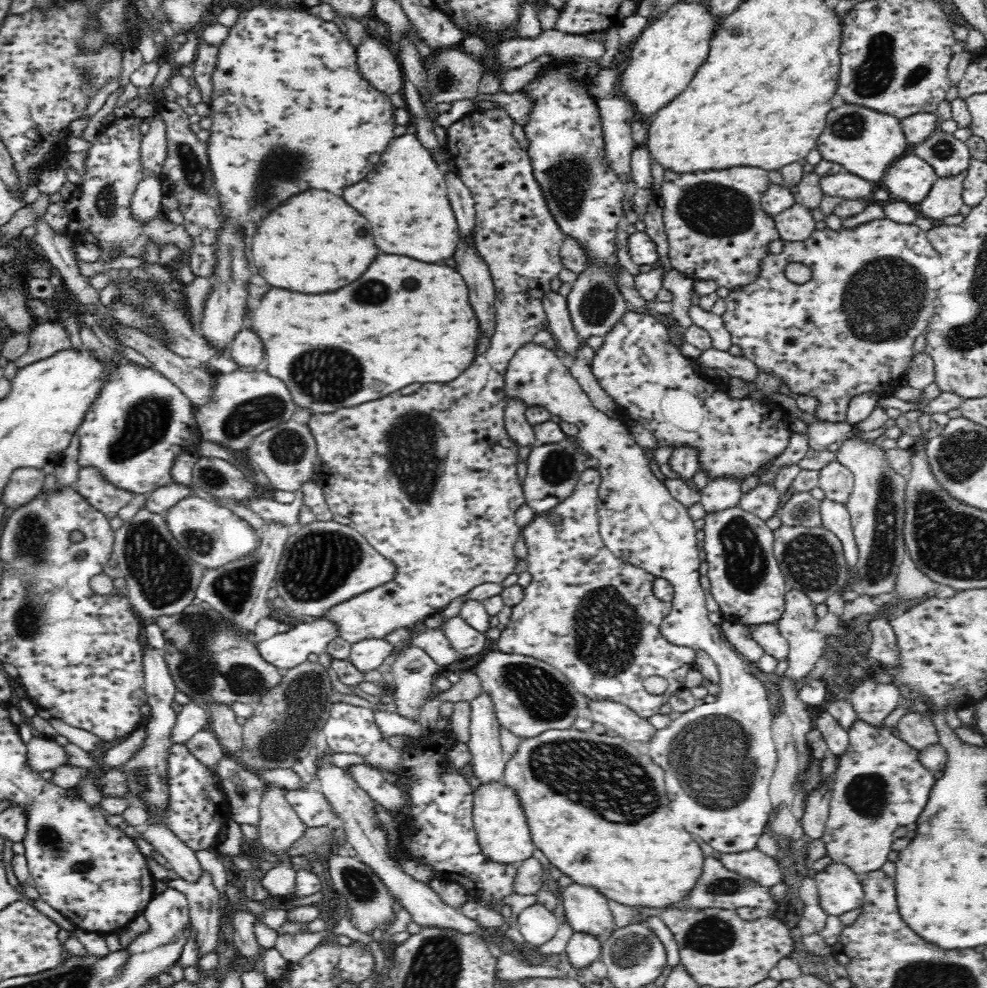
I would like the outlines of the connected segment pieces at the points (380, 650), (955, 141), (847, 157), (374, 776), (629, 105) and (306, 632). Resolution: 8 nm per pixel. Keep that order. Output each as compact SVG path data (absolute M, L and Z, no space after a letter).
M366 637L351 644L349 658L361 672L368 672L383 667L391 658L395 647L384 637Z
M934 129L915 148L916 155L933 166L937 176L953 175L968 168L971 155L964 140L955 133Z
M844 101L842 106L832 108L826 116L826 128L818 136L816 148L822 158L838 163L848 173L858 175L870 182L880 182L885 170L906 150L907 143L900 117Z
M351 764L346 769L357 785L385 810L396 810L403 805L400 790L392 786L377 770L364 764Z
M613 93L597 103L606 139L606 159L624 182L630 182L632 152L639 147L632 137L631 127L638 117L636 105L628 97Z
M318 617L308 622L299 621L289 631L276 633L259 642L258 650L266 661L285 671L300 664L310 654L325 653L328 642L334 640L338 632L338 621L332 621L328 617Z

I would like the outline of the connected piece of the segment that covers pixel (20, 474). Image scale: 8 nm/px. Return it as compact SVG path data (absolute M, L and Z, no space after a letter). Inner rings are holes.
M40 467L16 468L11 472L1 502L6 507L15 509L31 501L42 490L44 478L44 472Z

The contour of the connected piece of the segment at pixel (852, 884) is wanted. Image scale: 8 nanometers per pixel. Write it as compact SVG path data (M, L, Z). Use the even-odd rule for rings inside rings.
M833 861L822 872L814 873L819 906L828 914L840 917L862 906L865 891L861 876L850 866Z

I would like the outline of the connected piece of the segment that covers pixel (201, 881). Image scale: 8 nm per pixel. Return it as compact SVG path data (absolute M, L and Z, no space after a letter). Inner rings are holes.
M202 869L200 878L194 882L179 878L167 881L167 884L182 892L187 899L190 924L197 930L199 958L214 952L219 942L219 919L224 897L214 887L211 875Z

